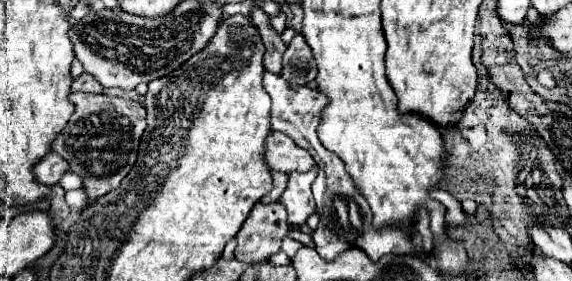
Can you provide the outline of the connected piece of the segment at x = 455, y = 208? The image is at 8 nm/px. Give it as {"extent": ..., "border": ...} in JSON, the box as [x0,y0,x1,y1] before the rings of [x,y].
{"extent":[430,188,466,228],"border":[[[434,188],[430,194],[432,194],[434,200],[440,200],[446,206],[446,226],[448,228],[452,228],[452,226],[466,226],[466,216],[464,216],[464,212],[460,208],[460,202],[454,196],[450,196],[448,192],[444,192],[440,188],[438,190]]]}

